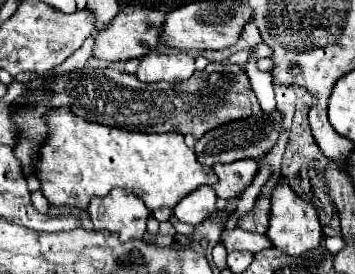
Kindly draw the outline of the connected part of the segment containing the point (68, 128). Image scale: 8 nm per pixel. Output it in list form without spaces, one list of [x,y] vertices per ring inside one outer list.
[[[51,107],[45,115],[47,121],[47,137],[45,143],[37,149],[33,167],[35,177],[41,181],[41,193],[49,199],[51,205],[73,205],[77,209],[87,209],[91,197],[103,197],[115,187],[123,187],[139,195],[145,205],[155,211],[159,207],[175,207],[187,193],[201,185],[213,185],[217,177],[213,169],[201,167],[195,157],[195,151],[189,149],[183,141],[183,135],[177,133],[163,133],[163,135],[149,135],[137,131],[115,129],[99,123],[91,123],[73,115],[69,107]]]

